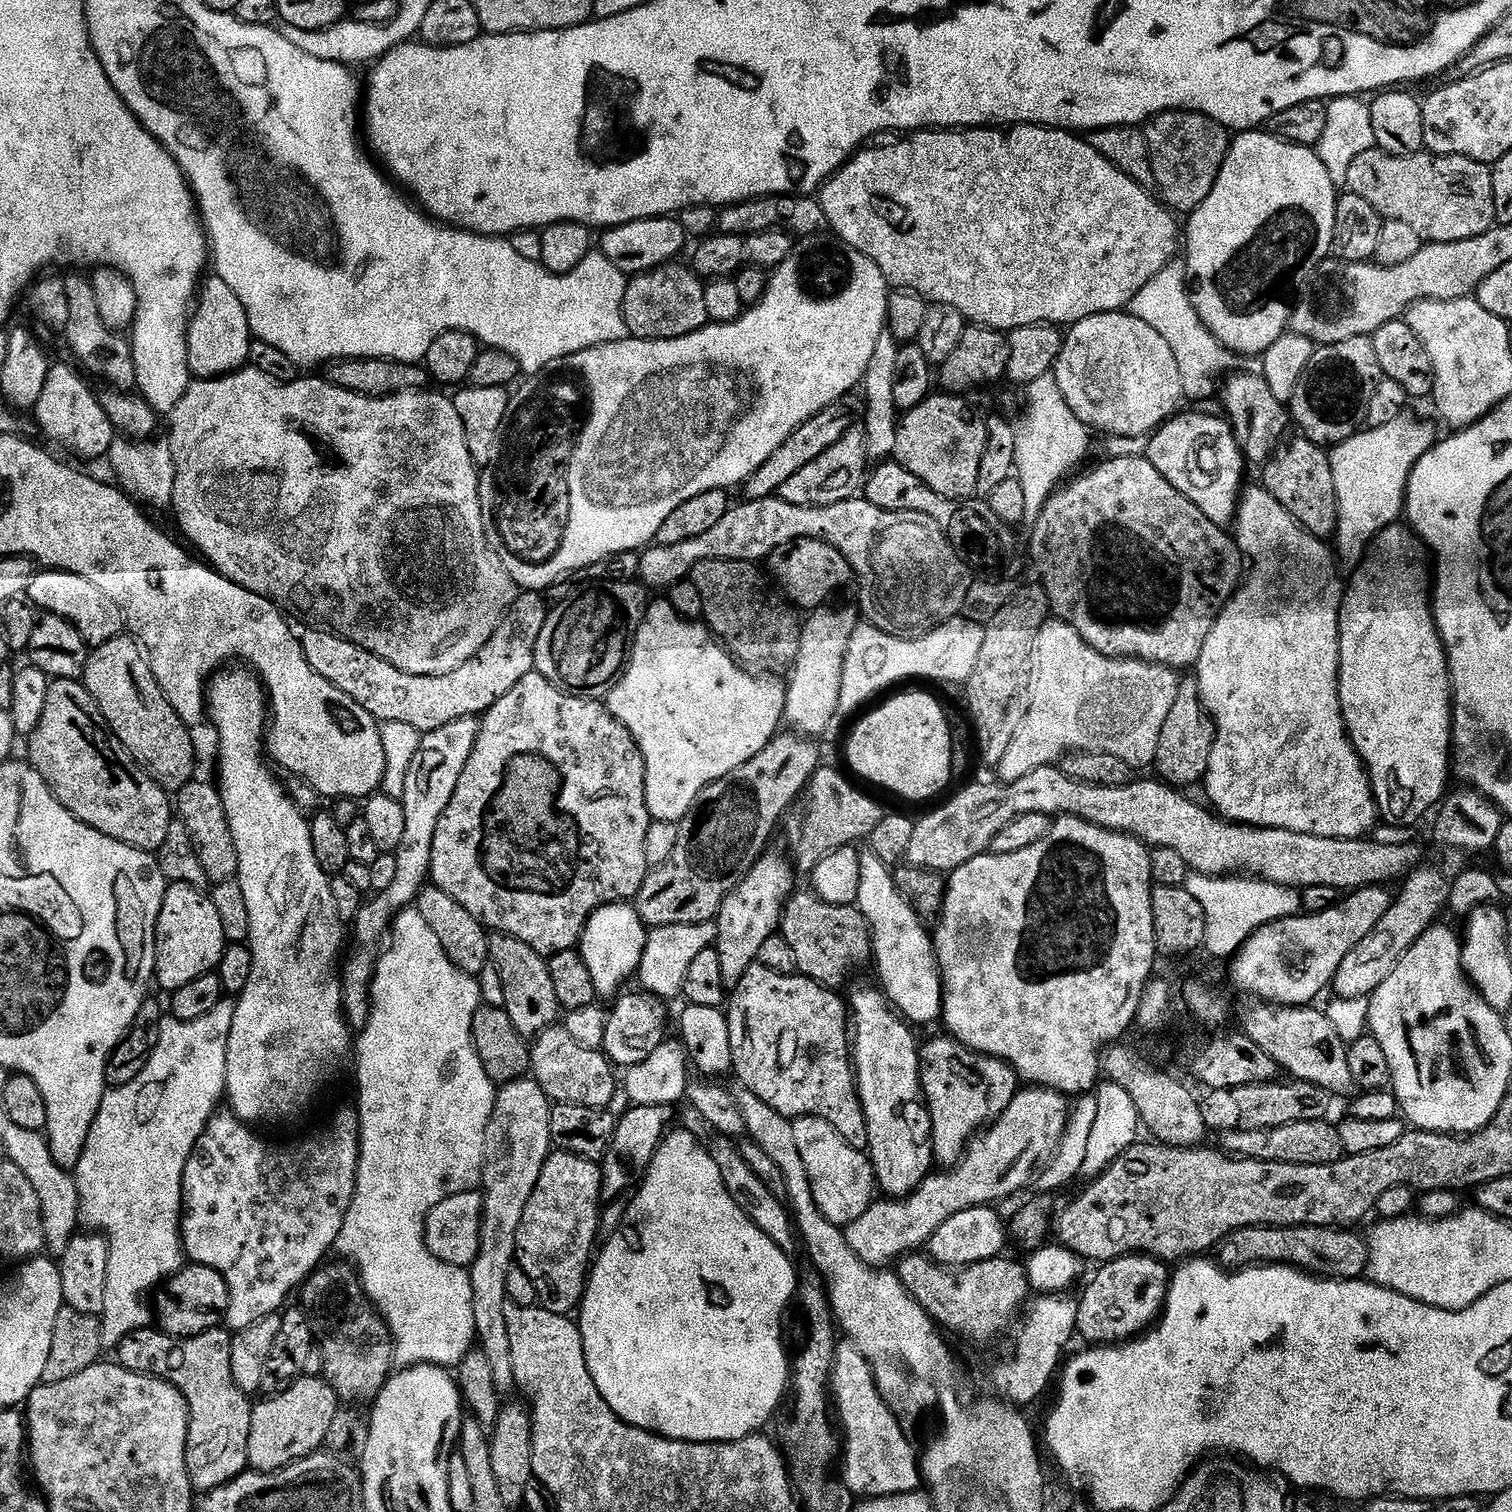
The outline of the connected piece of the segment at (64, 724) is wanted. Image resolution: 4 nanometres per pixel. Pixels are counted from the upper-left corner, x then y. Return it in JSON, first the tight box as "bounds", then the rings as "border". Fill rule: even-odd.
{"bounds":[26,679,174,853],"border":[[[53,679],[49,683],[42,722],[38,722],[35,731],[27,737],[26,744],[27,763],[48,783],[48,789],[56,795],[63,808],[70,810],[74,818],[126,846],[143,852],[159,853],[174,822],[173,801],[169,793],[158,787],[135,764],[122,745],[116,743],[108,731],[108,725],[104,723],[104,715],[100,713],[91,694],[84,689],[80,680]]]}

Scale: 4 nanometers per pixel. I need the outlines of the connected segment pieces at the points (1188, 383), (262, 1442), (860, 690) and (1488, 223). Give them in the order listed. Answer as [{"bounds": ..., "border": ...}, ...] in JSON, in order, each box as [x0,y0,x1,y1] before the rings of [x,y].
[{"bounds":[1130,259,1264,401],"border":[[[1183,259],[1170,261],[1166,267],[1158,270],[1158,274],[1154,274],[1154,278],[1150,278],[1150,282],[1146,282],[1146,286],[1142,286],[1140,293],[1132,299],[1130,314],[1146,322],[1146,326],[1155,330],[1165,340],[1166,346],[1170,346],[1174,362],[1178,362],[1185,401],[1208,400],[1215,392],[1217,395],[1222,381],[1229,374],[1244,372],[1248,368],[1264,368],[1263,359],[1237,356],[1223,348],[1218,338],[1206,330],[1188,297],[1188,269]]]},{"bounds":[248,1375,342,1472],"border":[[[301,1375],[287,1388],[269,1395],[269,1400],[257,1403],[250,1422],[248,1466],[254,1472],[283,1472],[292,1464],[307,1460],[325,1447],[330,1434],[330,1422],[342,1404],[328,1381],[319,1376]]]},{"bounds":[839,618,985,717],"border":[[[953,618],[948,623],[941,624],[919,640],[895,640],[893,636],[882,634],[871,624],[861,623],[854,638],[850,638],[850,646],[846,650],[839,715],[855,717],[865,707],[863,704],[867,700],[875,701],[879,692],[884,692],[891,684],[900,684],[903,680],[941,680],[944,684],[960,685],[967,682],[970,674],[974,674],[974,666],[978,666],[985,625],[960,619]]]},{"bounds":[1347,147,1497,244],"border":[[[1374,147],[1354,158],[1347,191],[1366,198],[1385,220],[1401,220],[1429,244],[1478,238],[1497,227],[1492,168],[1465,156],[1391,156]]]}]

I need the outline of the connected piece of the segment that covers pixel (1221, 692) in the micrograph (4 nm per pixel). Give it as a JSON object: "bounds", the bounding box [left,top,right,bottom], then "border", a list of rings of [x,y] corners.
{"bounds":[1194,486,1378,840],"border":[[[1251,486],[1243,489],[1240,497],[1240,507],[1236,509],[1236,518],[1234,521],[1234,539],[1238,547],[1240,547],[1240,555],[1246,561],[1246,575],[1243,577],[1242,583],[1233,592],[1231,600],[1220,610],[1219,616],[1216,617],[1214,626],[1210,630],[1210,634],[1206,638],[1206,642],[1202,646],[1202,654],[1198,658],[1198,662],[1194,666],[1194,678],[1200,687],[1200,700],[1204,704],[1204,711],[1211,716],[1212,721],[1216,723],[1216,741],[1214,742],[1214,750],[1210,754],[1210,766],[1208,773],[1204,775],[1202,788],[1208,791],[1208,800],[1213,804],[1211,807],[1223,819],[1237,824],[1251,824],[1254,828],[1281,828],[1282,830],[1294,830],[1298,834],[1314,834],[1318,838],[1338,838],[1339,840],[1359,840],[1369,835],[1375,824],[1378,824],[1378,809],[1376,807],[1376,799],[1372,793],[1372,783],[1368,780],[1368,773],[1364,771],[1364,764],[1359,760],[1359,756],[1354,750],[1352,743],[1348,740],[1348,731],[1344,729],[1344,719],[1342,718],[1342,706],[1340,705],[1340,601],[1338,588],[1336,592],[1336,568],[1334,563],[1334,552],[1327,548],[1325,541],[1321,537],[1315,536],[1307,532],[1299,522],[1287,512],[1276,498],[1268,493],[1268,489],[1263,486],[1251,488]]]}

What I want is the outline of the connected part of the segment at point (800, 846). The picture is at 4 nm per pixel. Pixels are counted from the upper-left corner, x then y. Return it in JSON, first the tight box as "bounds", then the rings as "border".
{"bounds":[790,766,886,874],"border":[[[821,766],[810,778],[808,787],[802,793],[804,817],[792,824],[790,840],[792,842],[791,863],[800,874],[810,874],[824,858],[830,858],[843,848],[859,845],[859,840],[867,841],[874,826],[882,822],[886,815],[876,800],[871,800],[864,792],[859,792],[846,777],[832,768]]]}

